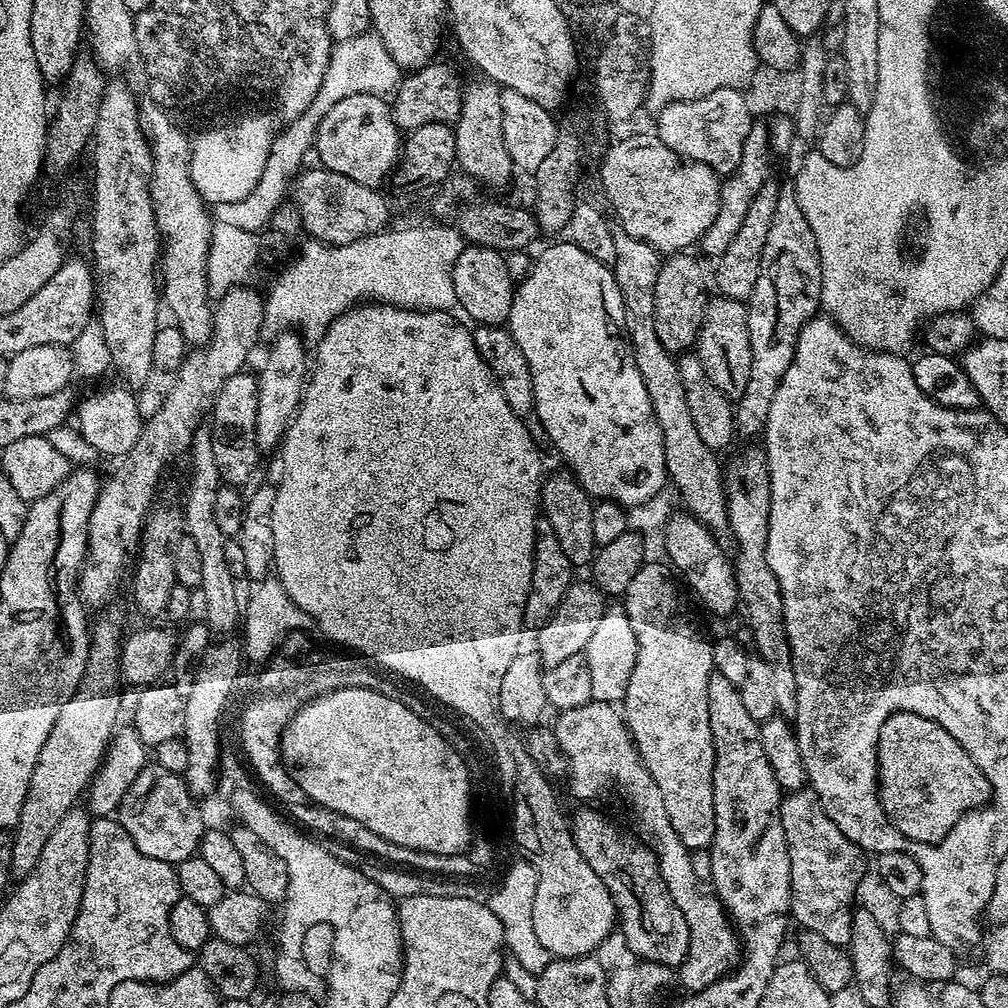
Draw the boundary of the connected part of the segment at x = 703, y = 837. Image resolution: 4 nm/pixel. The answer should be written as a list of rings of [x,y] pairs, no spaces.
[[[645,562],[638,570],[638,574],[634,574],[634,579],[631,580],[630,586],[626,586],[622,597],[622,603],[624,603],[622,604],[622,611],[626,614],[626,618],[630,618],[630,630],[634,630],[634,638],[638,642],[638,654],[634,662],[634,670],[628,679],[626,694],[622,701],[622,715],[628,725],[628,731],[632,734],[632,741],[636,744],[636,749],[640,751],[640,757],[646,766],[646,770],[654,778],[658,790],[662,790],[662,802],[666,802],[666,814],[670,818],[670,826],[674,826],[678,838],[682,838],[682,842],[690,850],[697,850],[696,848],[707,849],[711,845],[714,834],[716,833],[716,823],[714,822],[714,790],[712,789],[716,755],[714,754],[714,742],[710,734],[710,702],[708,701],[708,683],[714,671],[712,667],[712,640],[709,637],[704,637],[692,625],[692,616],[688,613],[687,606],[680,601],[680,592],[676,589],[677,581],[675,579],[672,581],[667,576],[667,572],[670,572],[667,563],[652,564],[652,562]]]

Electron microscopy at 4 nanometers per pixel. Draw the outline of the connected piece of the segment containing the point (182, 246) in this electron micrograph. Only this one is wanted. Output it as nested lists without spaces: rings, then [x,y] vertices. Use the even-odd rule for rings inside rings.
[[[148,98],[140,106],[140,124],[144,128],[144,133],[148,135],[148,142],[152,146],[152,161],[154,170],[152,171],[152,205],[156,215],[156,228],[160,231],[163,247],[168,248],[168,261],[162,264],[162,300],[172,311],[174,324],[180,329],[182,338],[188,346],[199,346],[210,338],[212,333],[212,310],[213,305],[208,304],[210,293],[208,290],[208,243],[212,241],[212,225],[214,223],[213,213],[209,205],[204,203],[204,199],[198,194],[194,182],[190,178],[188,163],[192,146],[189,133],[184,133],[174,121],[169,113],[155,104]]]

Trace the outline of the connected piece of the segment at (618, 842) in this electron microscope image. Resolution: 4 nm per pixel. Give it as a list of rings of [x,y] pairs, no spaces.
[[[592,808],[582,809],[573,820],[571,817],[570,827],[582,858],[610,890],[616,904],[618,932],[624,935],[632,956],[675,969],[684,961],[688,949],[688,927],[666,890],[666,882],[662,882],[655,851],[649,845],[647,848],[636,840],[627,840],[602,813]]]

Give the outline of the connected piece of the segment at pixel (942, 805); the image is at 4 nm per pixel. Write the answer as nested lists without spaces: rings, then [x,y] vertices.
[[[894,708],[884,716],[879,728],[876,731],[876,739],[874,739],[874,792],[884,792],[884,804],[886,804],[886,812],[888,813],[888,823],[895,824],[896,834],[900,834],[900,830],[904,831],[906,835],[912,836],[914,842],[919,842],[920,846],[934,846],[938,844],[936,839],[941,839],[942,834],[946,832],[946,828],[951,827],[955,823],[956,818],[960,812],[968,806],[992,806],[996,802],[996,784],[988,780],[988,772],[981,768],[980,764],[976,762],[976,757],[972,753],[963,748],[963,745],[957,742],[952,734],[946,733],[939,725],[939,721],[933,719],[923,718],[921,713],[915,713],[906,708]]]

